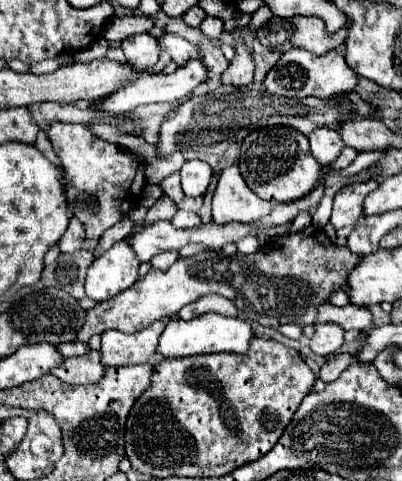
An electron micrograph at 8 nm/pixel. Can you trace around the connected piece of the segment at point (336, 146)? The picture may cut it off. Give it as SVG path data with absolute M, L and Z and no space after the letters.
M320 127L320 129L314 129L310 135L310 149L312 149L312 155L316 157L316 161L320 165L328 165L330 161L334 161L342 149L342 139L338 137L338 133L334 129L326 129L326 127Z

